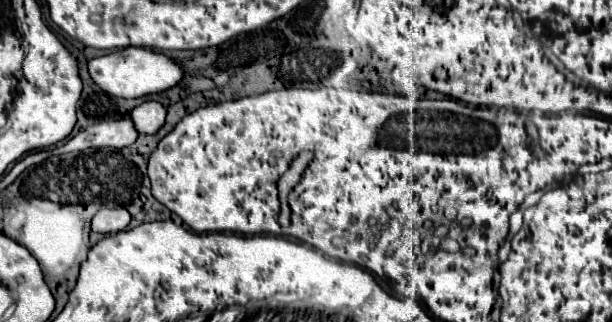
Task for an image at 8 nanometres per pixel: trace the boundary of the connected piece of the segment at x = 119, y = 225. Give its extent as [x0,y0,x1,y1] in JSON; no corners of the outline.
[92,206,130,234]

